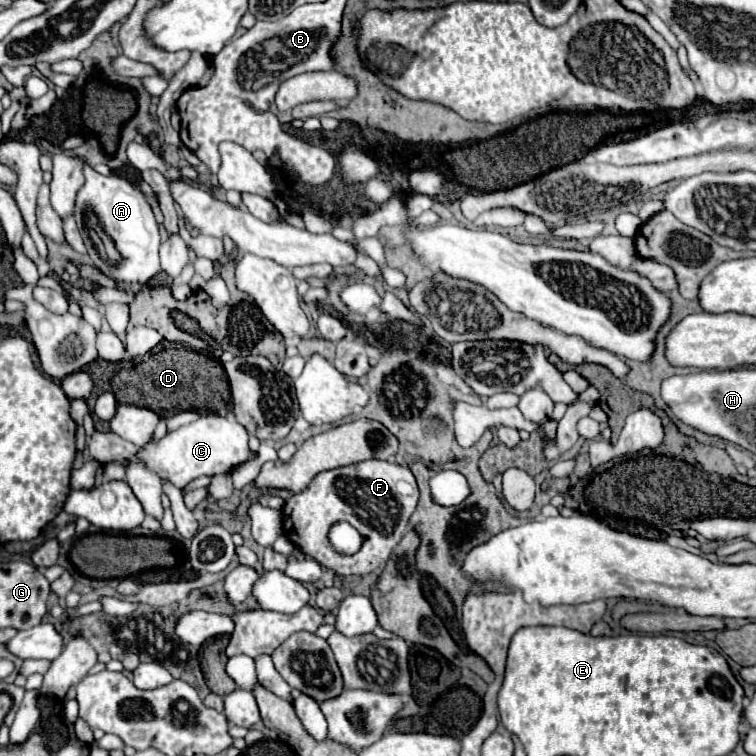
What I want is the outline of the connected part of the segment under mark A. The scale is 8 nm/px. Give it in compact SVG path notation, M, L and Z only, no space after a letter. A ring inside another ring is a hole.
M84 167L84 175L86 175L86 183L84 187L78 191L76 197L76 207L74 207L74 217L76 223L80 227L86 247L88 247L88 255L94 261L94 265L98 269L102 269L106 275L114 277L116 281L124 281L124 283L146 283L148 279L152 279L156 273L160 273L160 259L158 259L158 249L160 249L160 231L158 231L158 223L156 217L146 201L146 197L136 189L136 185L132 185L128 179L120 177L120 175L100 175L96 173L92 167ZM92 209L94 215L98 217L98 221L102 223L104 231L112 237L116 249L120 251L122 259L118 265L108 265L104 263L96 249L90 243L88 231L84 227L84 211Z

